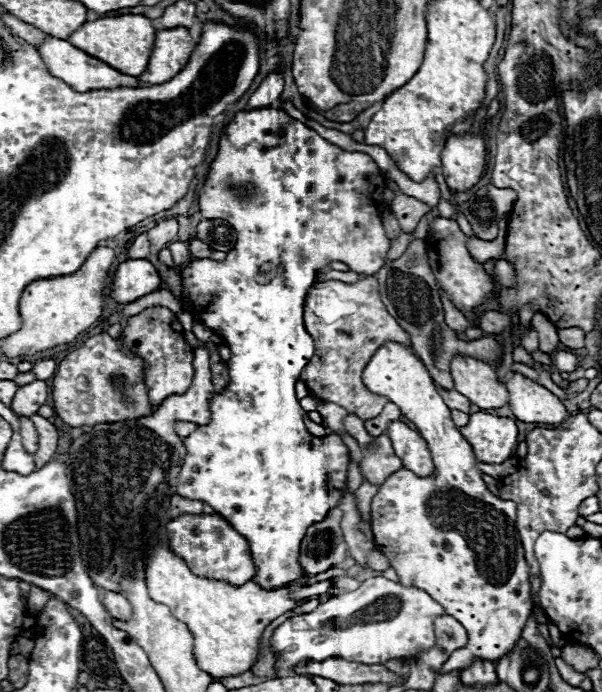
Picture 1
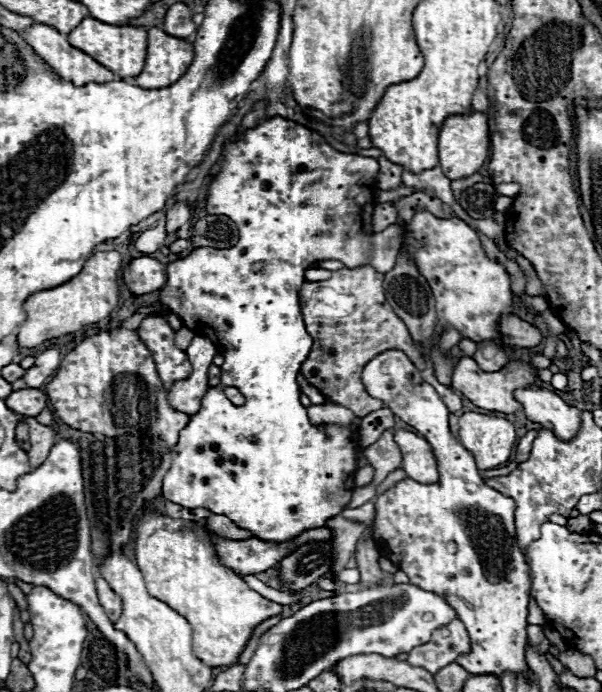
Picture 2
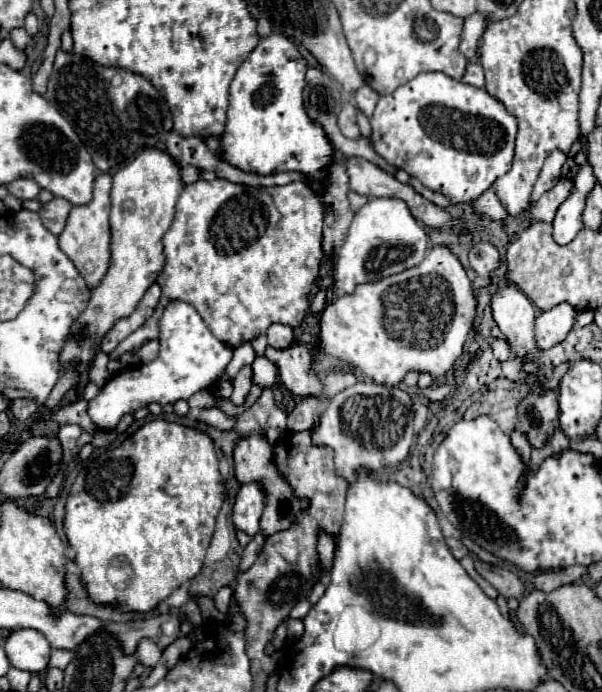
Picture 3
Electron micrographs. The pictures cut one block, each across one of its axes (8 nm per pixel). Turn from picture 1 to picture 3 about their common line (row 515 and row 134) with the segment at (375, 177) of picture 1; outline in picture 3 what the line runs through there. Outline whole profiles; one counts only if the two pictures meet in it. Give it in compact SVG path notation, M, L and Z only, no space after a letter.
M270 34L270 36L266 36L266 38L262 38L260 42L258 42L258 46L250 52L250 56L242 62L242 66L238 68L238 72L236 72L236 76L234 76L234 80L232 80L232 84L230 84L230 106L228 106L228 120L226 120L226 126L224 126L224 132L222 132L222 140L220 140L220 148L224 150L222 152L222 158L228 162L228 164L232 164L232 166L236 166L236 168L240 168L240 170L244 170L244 172L252 172L252 174L260 174L260 176L270 176L270 174L278 174L278 172L290 172L290 170L294 170L294 172L302 172L308 180L310 180L310 186L312 186L312 190L322 198L322 202L324 202L324 206L326 206L326 200L324 200L324 194L326 194L326 180L328 180L328 166L336 160L336 146L330 142L330 138L326 136L326 132L324 132L324 128L320 126L320 124L316 124L316 122L312 122L310 118L308 118L308 114L306 114L306 110L304 110L304 104L302 104L302 88L304 88L304 70L306 70L306 60L302 58L302 54L296 50L296 46L288 40L288 38L284 38L284 36L280 36L280 34Z

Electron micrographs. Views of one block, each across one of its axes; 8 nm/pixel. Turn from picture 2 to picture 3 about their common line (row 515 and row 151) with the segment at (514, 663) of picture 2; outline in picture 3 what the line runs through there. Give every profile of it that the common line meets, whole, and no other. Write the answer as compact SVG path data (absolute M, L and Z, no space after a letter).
M440 72L418 74L414 80L396 88L392 94L380 96L374 116L370 118L370 126L370 142L384 160L396 168L404 168L426 188L448 196L452 204L476 200L484 190L492 186L498 176L506 174L512 166L516 120L506 114L504 106L500 106L500 102L486 90L452 80Z

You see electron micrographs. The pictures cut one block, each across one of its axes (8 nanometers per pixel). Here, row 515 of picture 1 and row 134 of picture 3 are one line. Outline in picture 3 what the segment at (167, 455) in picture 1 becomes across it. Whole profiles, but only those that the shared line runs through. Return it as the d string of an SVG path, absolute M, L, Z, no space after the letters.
M58 50L56 54L54 70L52 70L48 92L44 94L44 98L48 98L48 102L52 102L60 110L60 114L64 114L64 118L70 122L70 126L76 130L76 134L84 142L88 154L92 156L100 172L128 166L132 158L144 148L160 146L164 142L164 136L172 130L172 114L166 100L144 76L134 74L130 70L122 70L122 68L106 68L92 60L66 54L62 50Z

